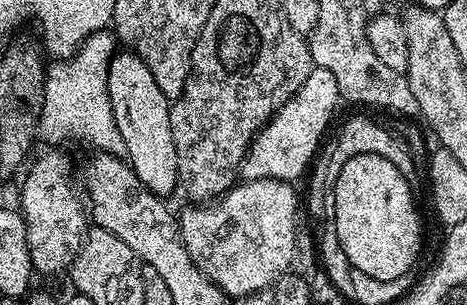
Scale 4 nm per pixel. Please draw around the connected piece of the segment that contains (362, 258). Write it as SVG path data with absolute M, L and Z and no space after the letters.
M359 155L347 161L341 174L337 176L335 222L337 240L349 256L349 264L359 268L375 280L396 280L399 276L416 269L419 249L423 246L423 226L419 223L419 210L415 207L415 198L411 195L412 183L401 176L396 165L383 156Z

